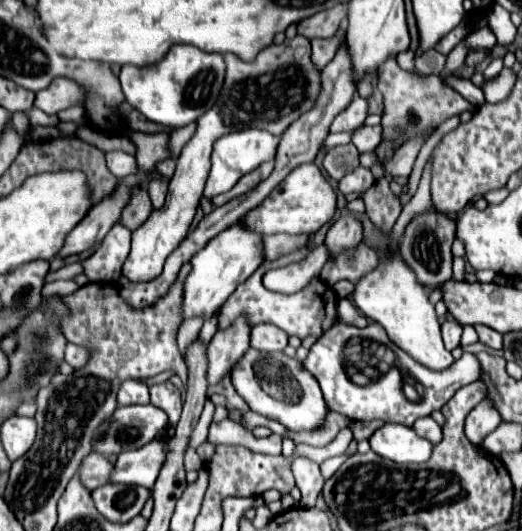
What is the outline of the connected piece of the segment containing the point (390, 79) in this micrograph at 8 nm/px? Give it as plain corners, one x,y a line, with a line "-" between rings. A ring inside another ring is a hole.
389,59
377,79
377,89
383,95
383,117
381,117
381,127
383,127
383,141
391,141
393,149
399,149
409,141
409,137
417,137
425,125
441,125
453,115
461,115
463,111
475,113
477,107
471,105
467,99
463,99
455,89
445,85
439,75
427,75
427,77
415,77
407,71
403,71
395,59

